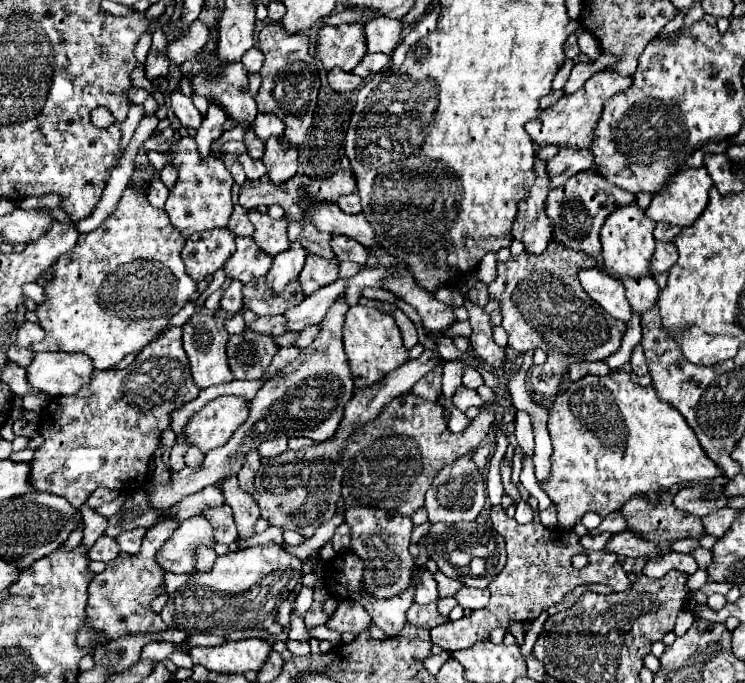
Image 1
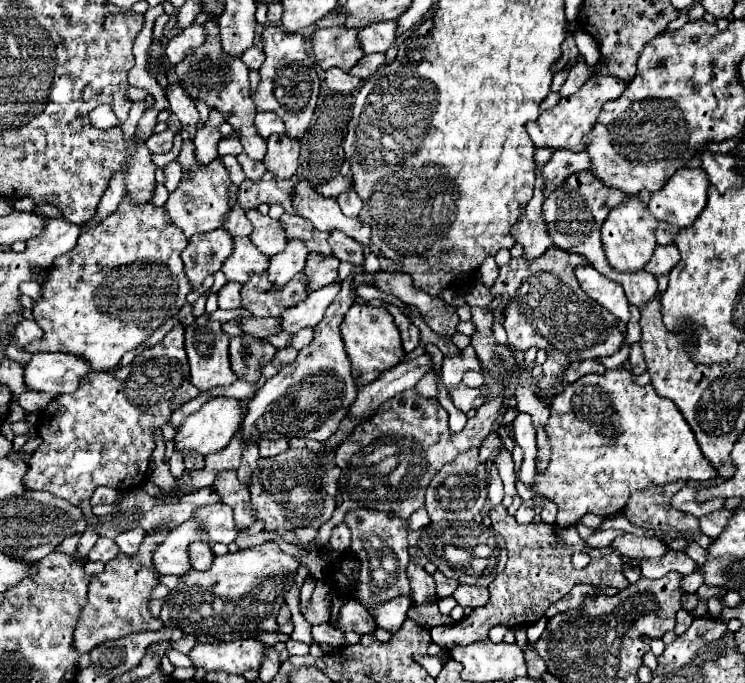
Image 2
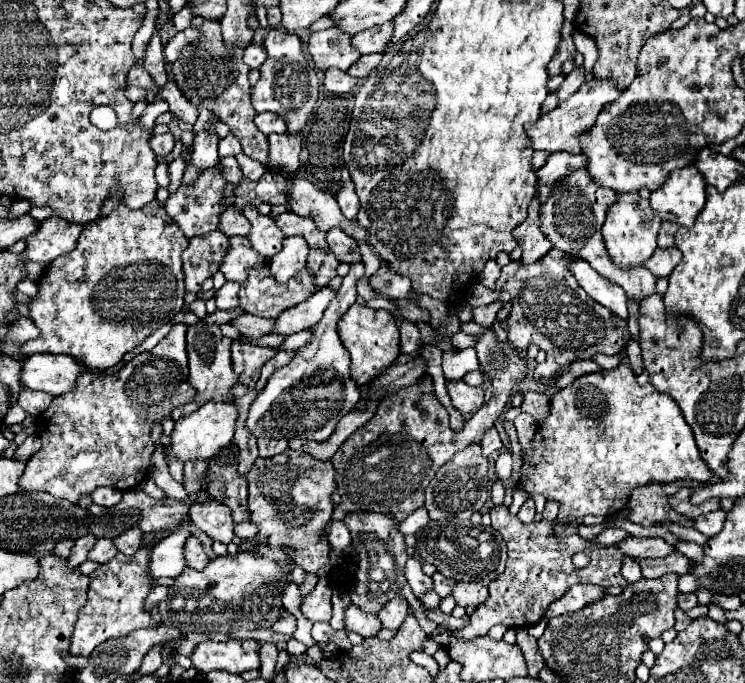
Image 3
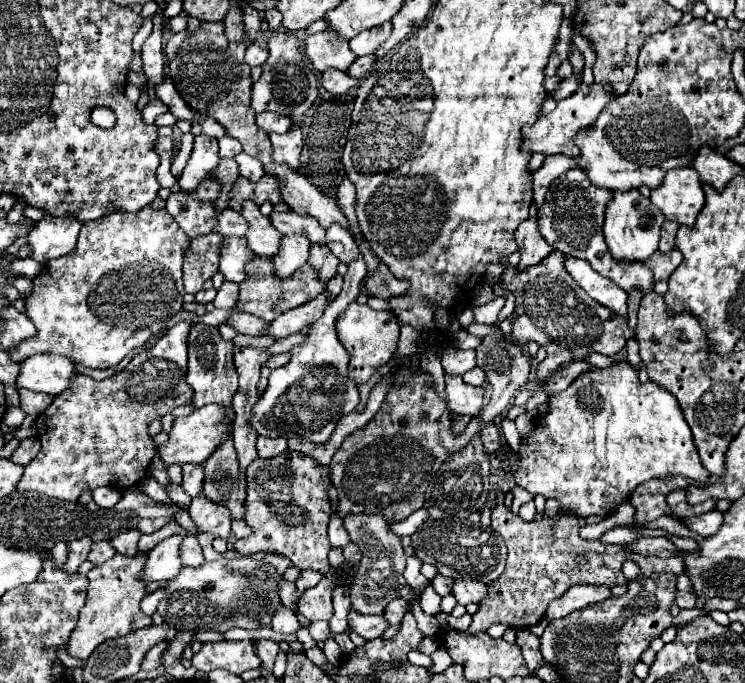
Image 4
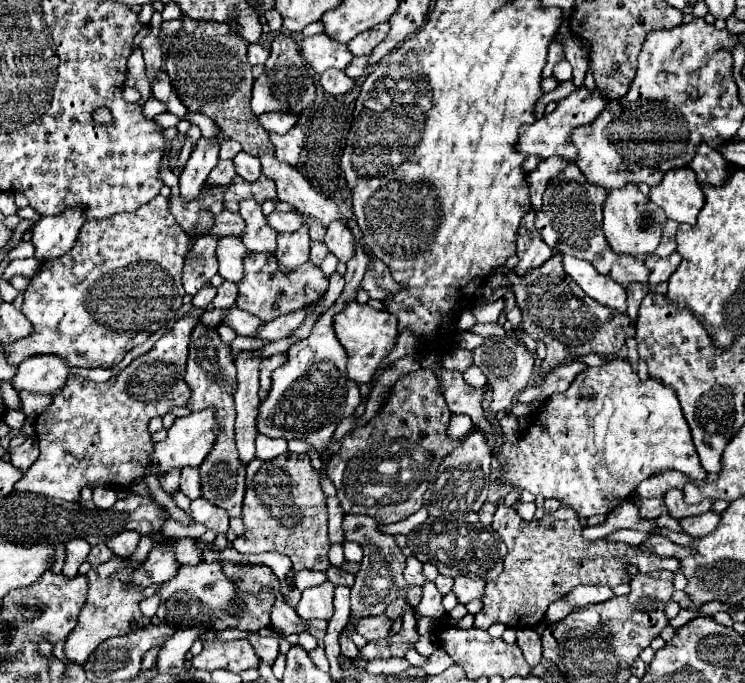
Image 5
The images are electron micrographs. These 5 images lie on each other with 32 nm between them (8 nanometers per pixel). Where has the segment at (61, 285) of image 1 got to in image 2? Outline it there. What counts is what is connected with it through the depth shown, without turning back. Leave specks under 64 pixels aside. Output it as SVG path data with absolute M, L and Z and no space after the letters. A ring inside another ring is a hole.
M126 194L114 214L102 220L96 228L82 232L78 244L68 254L54 260L52 270L42 284L42 300L34 302L32 310L36 324L44 330L44 338L32 342L28 352L66 352L84 356L92 364L92 370L116 368L126 352L142 346L156 328L176 316L186 304L186 296L192 292L192 284L180 260L180 252L186 244L188 238L172 224L164 208L156 208L150 202L132 204Z

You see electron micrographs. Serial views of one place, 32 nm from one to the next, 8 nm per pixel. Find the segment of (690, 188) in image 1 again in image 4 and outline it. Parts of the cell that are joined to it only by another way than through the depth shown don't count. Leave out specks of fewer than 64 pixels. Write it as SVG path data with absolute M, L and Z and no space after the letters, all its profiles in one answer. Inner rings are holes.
M692 166L674 168L664 178L664 184L650 194L650 202L664 214L684 226L692 226L704 208L702 180Z

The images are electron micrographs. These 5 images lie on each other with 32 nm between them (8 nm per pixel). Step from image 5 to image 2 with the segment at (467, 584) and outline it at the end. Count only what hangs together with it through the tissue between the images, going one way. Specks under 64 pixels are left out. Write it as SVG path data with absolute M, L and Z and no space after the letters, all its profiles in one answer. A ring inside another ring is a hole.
M460 586L460 590L456 590L452 594L456 598L456 602L462 608L480 608L484 604L488 604L488 588L476 588L476 586Z

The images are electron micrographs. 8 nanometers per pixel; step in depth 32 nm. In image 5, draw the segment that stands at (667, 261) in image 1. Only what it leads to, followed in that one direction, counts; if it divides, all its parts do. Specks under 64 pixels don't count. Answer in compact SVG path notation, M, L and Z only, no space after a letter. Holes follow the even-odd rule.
M672 252L666 258L648 256L648 260L644 260L644 264L648 264L648 270L652 272L652 286L666 282L670 278L670 274L678 268L680 262L682 262L682 256L678 252Z

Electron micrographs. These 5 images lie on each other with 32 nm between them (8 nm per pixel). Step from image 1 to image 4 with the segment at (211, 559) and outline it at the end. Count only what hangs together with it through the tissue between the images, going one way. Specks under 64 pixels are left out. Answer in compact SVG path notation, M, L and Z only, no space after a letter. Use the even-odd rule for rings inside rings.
M194 536L184 538L184 544L182 544L180 554L182 554L184 566L200 568L200 566L204 566L204 562L206 562L204 552L202 552L202 548L200 548L200 544L198 544L198 538L194 538Z

